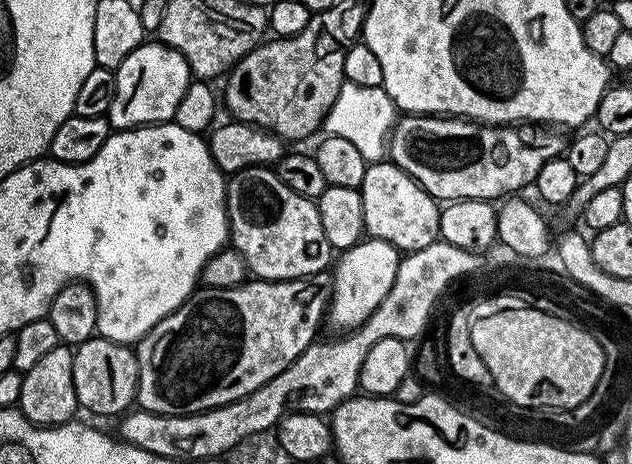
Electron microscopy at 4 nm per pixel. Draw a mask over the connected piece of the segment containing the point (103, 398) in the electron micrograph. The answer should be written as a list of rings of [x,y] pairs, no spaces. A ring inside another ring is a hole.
[[[94,337],[76,344],[75,397],[82,408],[93,415],[117,415],[128,412],[137,397],[137,356],[132,346]]]

